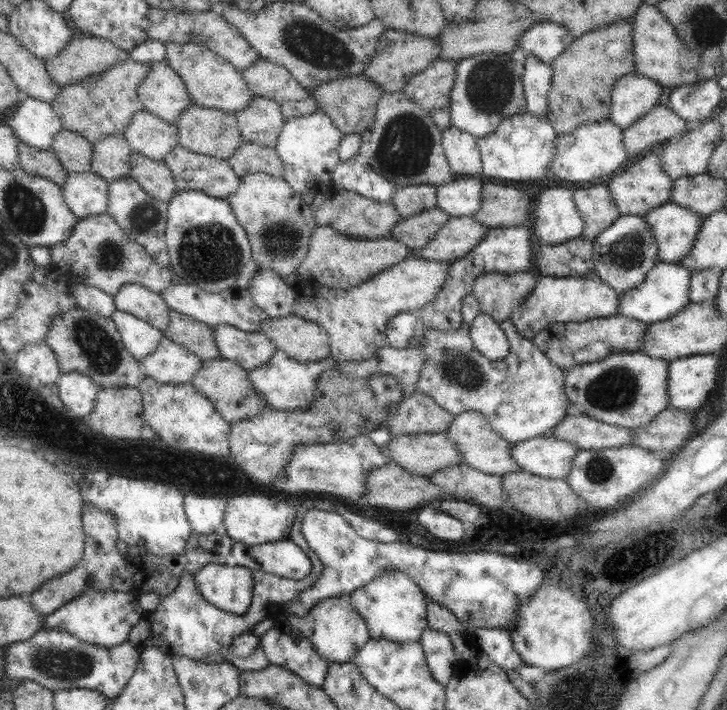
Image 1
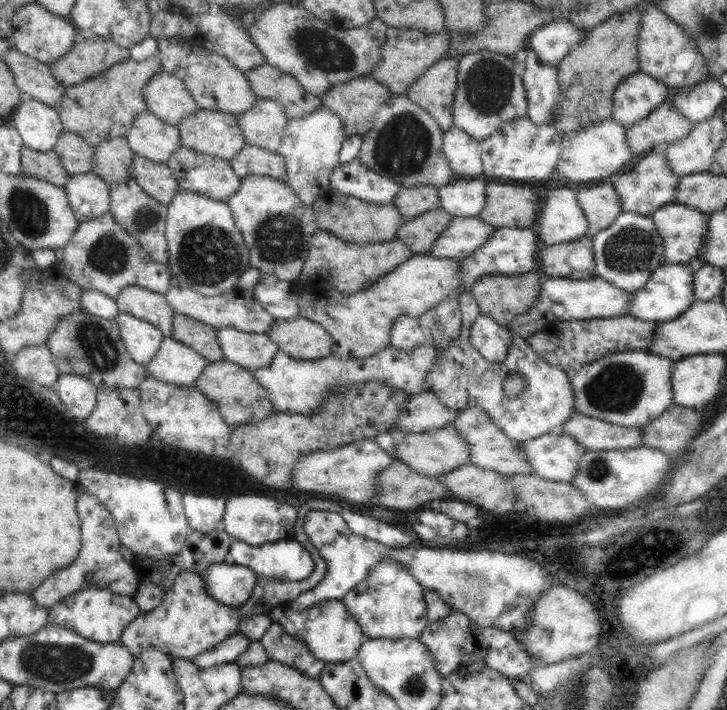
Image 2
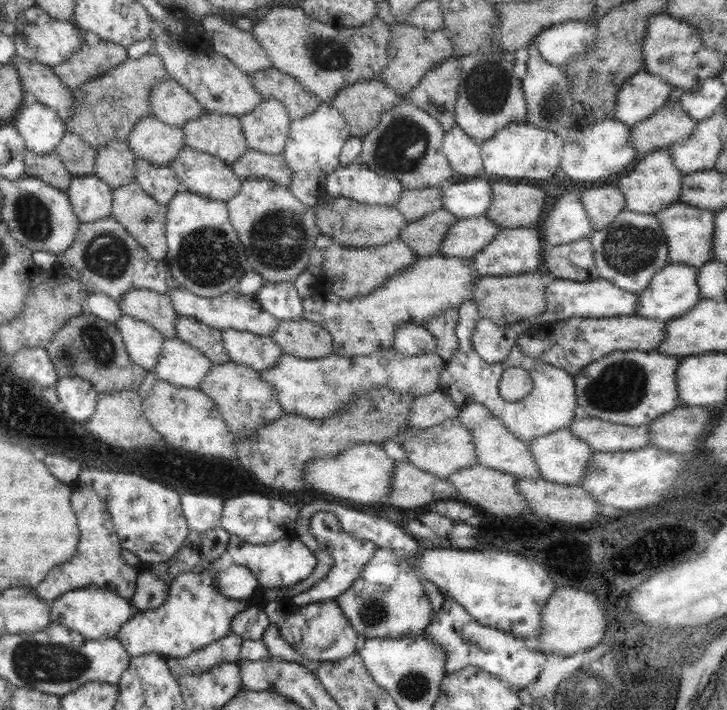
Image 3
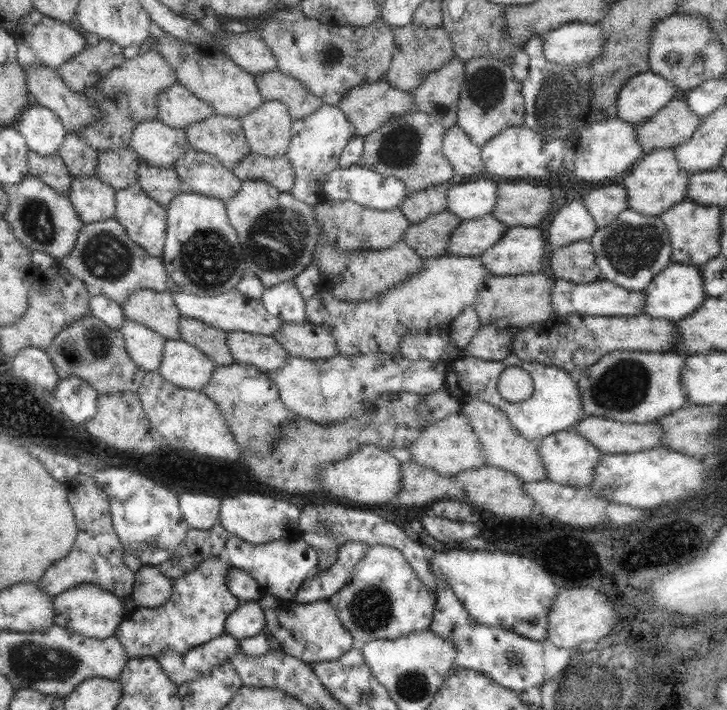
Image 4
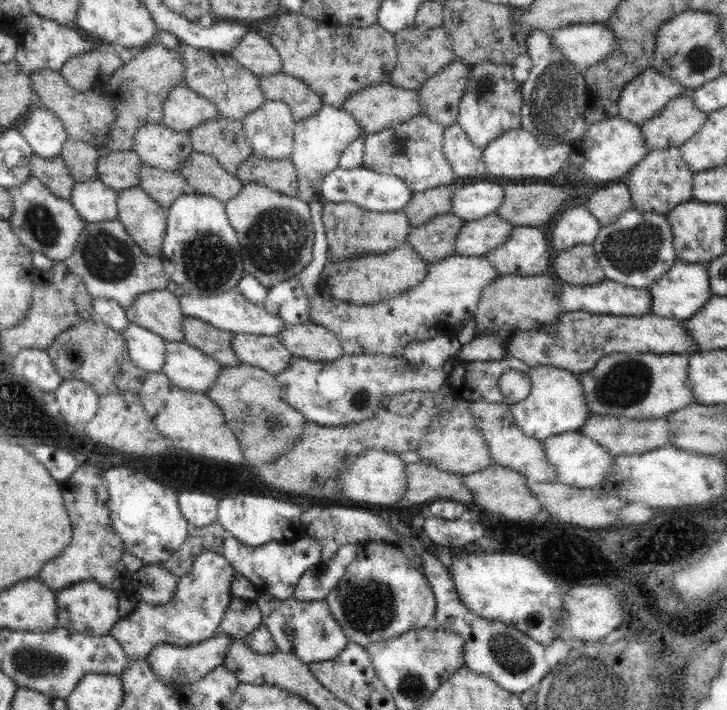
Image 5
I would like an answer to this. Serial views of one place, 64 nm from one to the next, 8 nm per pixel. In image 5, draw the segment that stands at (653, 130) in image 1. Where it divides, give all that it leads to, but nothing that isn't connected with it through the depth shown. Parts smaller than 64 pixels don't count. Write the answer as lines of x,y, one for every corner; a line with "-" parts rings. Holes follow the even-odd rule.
682,94
670,100
664,109
640,126
644,144
649,151
684,145
695,137
706,122
707,115
698,110
691,97

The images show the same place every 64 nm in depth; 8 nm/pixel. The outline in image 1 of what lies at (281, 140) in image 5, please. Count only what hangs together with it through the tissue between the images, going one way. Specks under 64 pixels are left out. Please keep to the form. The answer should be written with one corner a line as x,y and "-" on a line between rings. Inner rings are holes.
253,96
250,105
235,114
237,125
245,143
276,147
285,118
274,100

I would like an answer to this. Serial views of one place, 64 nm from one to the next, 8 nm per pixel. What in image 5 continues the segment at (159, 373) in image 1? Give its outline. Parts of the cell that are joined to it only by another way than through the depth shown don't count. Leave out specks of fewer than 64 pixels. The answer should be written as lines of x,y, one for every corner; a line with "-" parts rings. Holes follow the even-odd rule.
165,341
165,365
161,370
178,388
205,394
216,382
222,365
184,341

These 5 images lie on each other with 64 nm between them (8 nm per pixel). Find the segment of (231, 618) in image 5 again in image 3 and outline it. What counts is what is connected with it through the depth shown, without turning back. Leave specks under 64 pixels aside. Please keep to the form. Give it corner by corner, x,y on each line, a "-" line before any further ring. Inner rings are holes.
258,604
250,605
232,618
231,634
244,639
258,640
270,627
270,619

